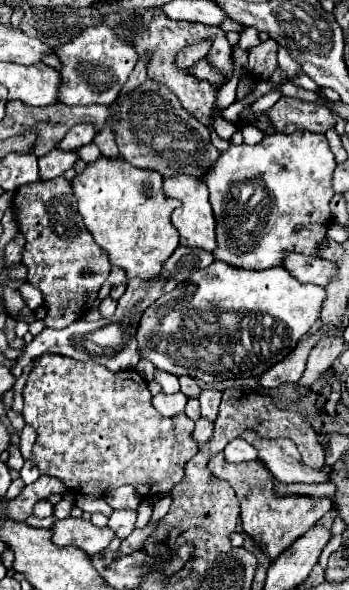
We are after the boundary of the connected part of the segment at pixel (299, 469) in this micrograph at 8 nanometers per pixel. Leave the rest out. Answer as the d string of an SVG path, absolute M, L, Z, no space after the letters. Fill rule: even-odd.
M244 431L240 435L244 441L256 447L258 461L266 465L266 469L278 477L278 481L286 483L326 483L332 481L332 467L312 469L304 465L294 441L290 439L266 439L258 437L254 431Z

